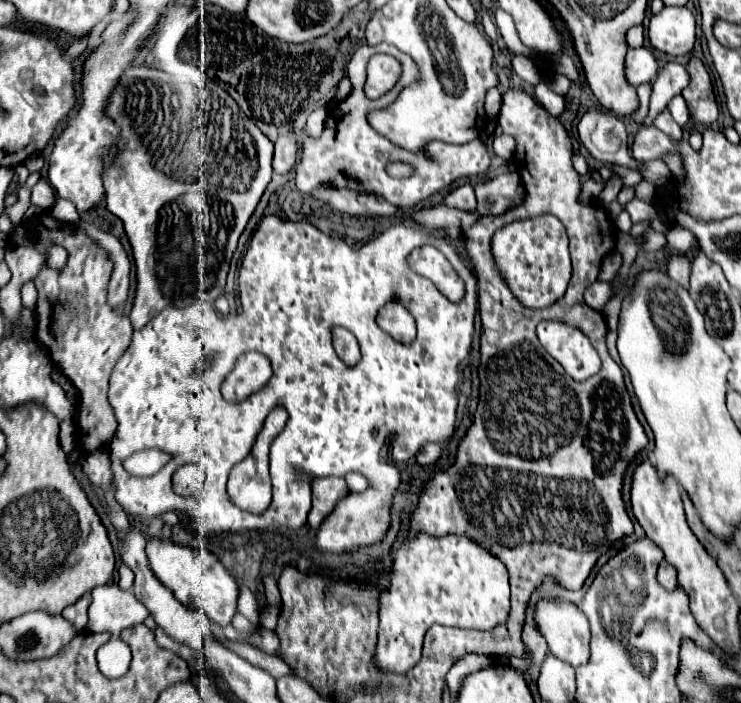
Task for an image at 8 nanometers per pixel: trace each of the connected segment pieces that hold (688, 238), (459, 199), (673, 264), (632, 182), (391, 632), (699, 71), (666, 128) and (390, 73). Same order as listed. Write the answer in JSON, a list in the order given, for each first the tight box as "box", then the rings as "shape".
[{"box":[666,227,700,253],"shape":[[[672,227],[672,229],[668,229],[666,241],[668,241],[668,245],[672,245],[674,249],[678,249],[678,251],[682,251],[682,253],[686,253],[686,251],[692,249],[692,247],[700,247],[700,245],[698,245],[698,239],[696,239],[688,229],[682,229],[682,227]]]},{"box":[444,183,476,211],"shape":[[[464,183],[460,187],[456,187],[452,193],[446,195],[444,203],[448,207],[460,209],[460,211],[474,211],[476,209],[476,199],[474,199],[474,189],[470,183]]]},{"box":[668,255,690,287],"shape":[[[672,255],[668,261],[668,275],[680,283],[682,287],[688,287],[688,277],[690,277],[690,261],[680,255]]]},{"box":[612,165,642,187],"shape":[[[612,165],[612,171],[618,173],[618,175],[622,175],[624,185],[628,185],[628,187],[636,187],[636,185],[642,181],[642,175],[640,175],[638,171],[632,171],[632,169],[620,169],[618,165]]]},{"box":[376,531,510,673],"shape":[[[418,531],[416,537],[404,537],[402,545],[392,555],[390,571],[392,571],[390,585],[386,591],[380,593],[380,605],[378,605],[380,627],[378,627],[376,661],[382,669],[404,673],[412,665],[416,665],[422,651],[422,639],[434,623],[460,627],[460,629],[488,631],[504,623],[508,617],[510,585],[508,585],[506,565],[466,535],[432,537],[428,533]]]},{"box":[682,59,718,125],"shape":[[[692,59],[688,63],[690,85],[682,91],[682,97],[688,103],[688,111],[694,123],[710,125],[718,119],[718,105],[712,93],[712,83],[707,67],[702,61]]]},{"box":[654,111,684,141],"shape":[[[664,111],[662,115],[658,115],[656,121],[654,121],[654,125],[656,125],[660,131],[664,131],[672,141],[680,141],[682,135],[684,135],[684,131],[678,127],[678,123],[672,119],[672,115],[670,115],[668,111]]]},{"box":[366,55,402,99],"shape":[[[374,55],[368,62],[368,79],[366,79],[366,97],[378,99],[388,93],[400,79],[402,65],[389,55]]]}]

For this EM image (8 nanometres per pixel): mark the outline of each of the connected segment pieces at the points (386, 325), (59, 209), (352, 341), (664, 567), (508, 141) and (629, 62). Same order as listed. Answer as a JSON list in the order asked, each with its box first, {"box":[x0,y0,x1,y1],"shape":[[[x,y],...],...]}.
[{"box":[376,303,416,343],"shape":[[[396,303],[384,305],[376,315],[376,323],[398,343],[412,343],[416,339],[414,318],[402,305]]]},{"box":[52,197,80,225],"shape":[[[58,197],[52,209],[54,209],[54,215],[58,219],[64,219],[66,222],[80,225],[80,216],[71,201]]]},{"box":[332,327,360,365],"shape":[[[334,327],[332,329],[332,343],[334,349],[338,353],[338,357],[346,363],[346,365],[356,365],[360,361],[360,347],[356,337],[344,329],[344,327]]]},{"box":[656,561,676,591],"shape":[[[662,561],[658,567],[658,573],[656,573],[656,579],[664,589],[672,591],[676,587],[676,569],[672,565],[668,565],[666,561]]]},{"box":[494,133,516,161],"shape":[[[500,133],[500,135],[494,137],[494,153],[496,153],[498,157],[502,157],[502,159],[508,161],[508,159],[512,159],[514,151],[516,151],[516,141],[514,141],[514,137],[504,135],[504,133]]]},{"box":[626,49,658,87],"shape":[[[628,49],[626,55],[626,77],[628,83],[638,87],[640,83],[648,83],[658,73],[658,61],[650,49]]]}]

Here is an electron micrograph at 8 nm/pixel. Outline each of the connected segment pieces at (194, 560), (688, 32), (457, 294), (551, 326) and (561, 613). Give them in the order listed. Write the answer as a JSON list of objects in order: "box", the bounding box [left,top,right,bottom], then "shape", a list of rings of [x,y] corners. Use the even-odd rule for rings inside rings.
[{"box":[146,539,238,625],"shape":[[[150,539],[146,545],[146,555],[152,565],[154,575],[174,593],[178,601],[184,605],[196,607],[208,615],[210,621],[218,625],[226,625],[236,615],[238,607],[238,581],[234,575],[226,571],[226,567],[206,549],[190,549],[182,545],[174,545],[170,541]]]},{"box":[648,7,696,55],"shape":[[[664,7],[650,19],[648,35],[652,47],[668,55],[686,55],[696,41],[696,19],[686,7]]]},{"box":[408,245,464,301],"shape":[[[432,245],[418,247],[410,253],[408,263],[412,271],[428,277],[450,301],[460,301],[464,297],[464,283],[450,265],[450,261]]]},{"box":[538,321,600,381],"shape":[[[542,321],[538,323],[538,339],[542,347],[562,363],[572,379],[584,381],[600,371],[596,349],[580,329],[574,329],[574,325]]]},{"box":[536,601,590,667],"shape":[[[540,601],[538,609],[536,609],[536,623],[538,623],[540,631],[544,633],[552,655],[570,663],[572,667],[588,663],[588,655],[590,655],[588,619],[584,617],[584,613],[576,605],[572,605],[568,601]]]}]

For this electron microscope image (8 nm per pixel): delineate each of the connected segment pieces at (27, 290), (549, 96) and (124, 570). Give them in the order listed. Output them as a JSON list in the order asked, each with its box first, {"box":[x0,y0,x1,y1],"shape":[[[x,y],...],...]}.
[{"box":[20,281,38,305],"shape":[[[28,281],[28,283],[22,285],[20,295],[22,295],[22,305],[36,305],[36,297],[38,297],[38,293],[36,293],[36,287],[34,287],[32,281]]]},{"box":[533,82,564,117],"shape":[[[542,82],[535,86],[533,96],[552,116],[558,117],[564,110],[564,97],[550,90]]]},{"box":[118,565,134,589],"shape":[[[120,565],[118,569],[118,587],[120,589],[132,589],[132,581],[134,581],[134,573],[128,565]]]}]

